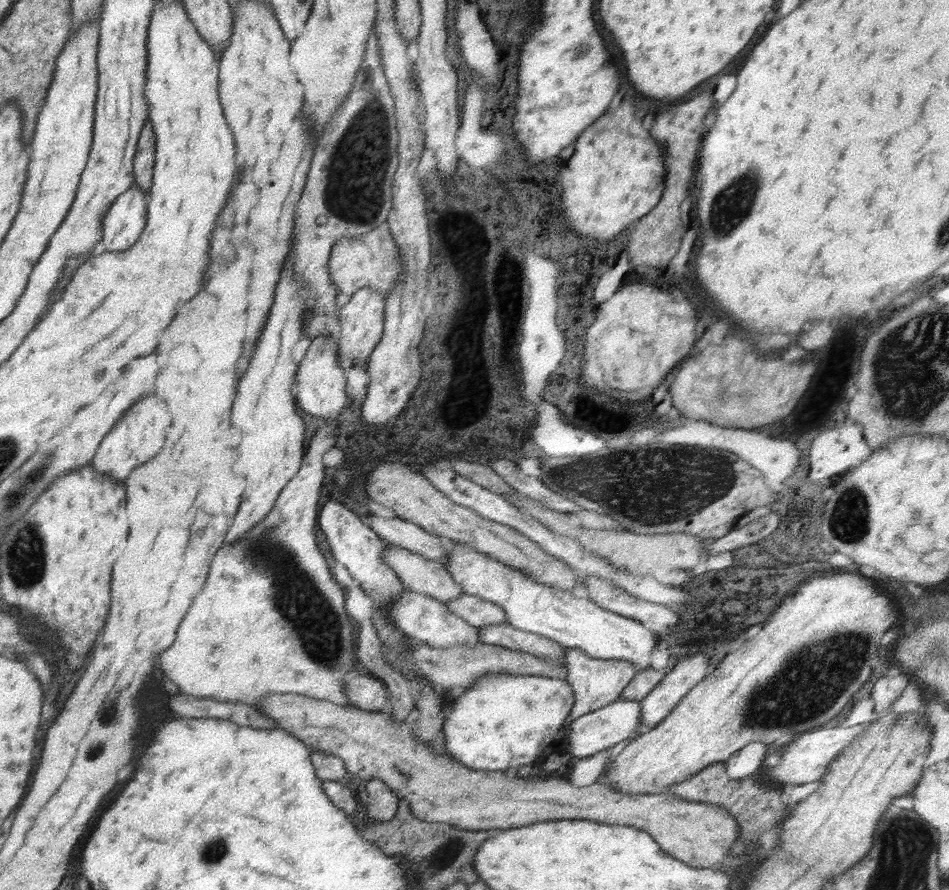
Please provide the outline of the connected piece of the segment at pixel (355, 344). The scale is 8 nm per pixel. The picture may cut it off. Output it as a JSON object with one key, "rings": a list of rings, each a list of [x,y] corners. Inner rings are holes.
{"rings":[[[360,288],[351,297],[348,303],[340,309],[340,336],[336,338],[336,352],[338,359],[350,358],[352,364],[364,366],[369,361],[369,356],[377,342],[381,339],[385,319],[384,294]]]}

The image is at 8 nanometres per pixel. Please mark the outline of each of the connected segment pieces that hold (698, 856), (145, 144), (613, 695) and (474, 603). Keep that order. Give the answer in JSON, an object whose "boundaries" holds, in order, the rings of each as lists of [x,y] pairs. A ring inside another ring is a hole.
{"boundaries":[[[[270,694],[262,698],[262,702],[254,707],[276,721],[278,728],[300,739],[308,750],[316,749],[322,753],[341,758],[347,772],[367,780],[380,778],[398,798],[408,801],[414,816],[428,822],[447,822],[458,829],[488,830],[506,829],[520,826],[530,826],[544,820],[582,819],[608,825],[633,826],[646,831],[669,854],[678,860],[686,862],[694,868],[714,866],[740,866],[746,862],[749,849],[742,853],[742,858],[732,854],[732,846],[738,842],[740,825],[734,815],[720,805],[712,805],[702,801],[689,801],[672,793],[658,794],[624,794],[606,784],[596,782],[588,786],[572,786],[570,780],[525,780],[525,778],[506,778],[503,771],[480,771],[460,764],[452,758],[440,756],[418,738],[414,738],[414,724],[411,719],[404,722],[394,722],[391,713],[381,711],[366,711],[353,706],[340,706],[328,700],[320,700],[302,695]]],[[[147,120],[144,125],[142,136],[139,137],[138,152],[135,157],[136,184],[141,190],[147,192],[151,189],[153,181],[153,168],[155,165],[156,134]]],[[[566,647],[566,652],[564,652],[564,662],[569,670],[570,676],[567,681],[571,684],[574,691],[575,702],[572,710],[570,710],[570,716],[564,720],[562,732],[565,732],[566,728],[569,728],[571,725],[571,722],[575,721],[579,716],[598,710],[603,706],[608,706],[608,704],[620,698],[620,694],[622,694],[626,685],[637,673],[634,664],[630,664],[630,662],[596,659],[588,656],[582,650],[570,647]]],[[[466,593],[445,603],[447,609],[463,618],[470,626],[486,627],[507,622],[504,609],[493,602]]]]}

